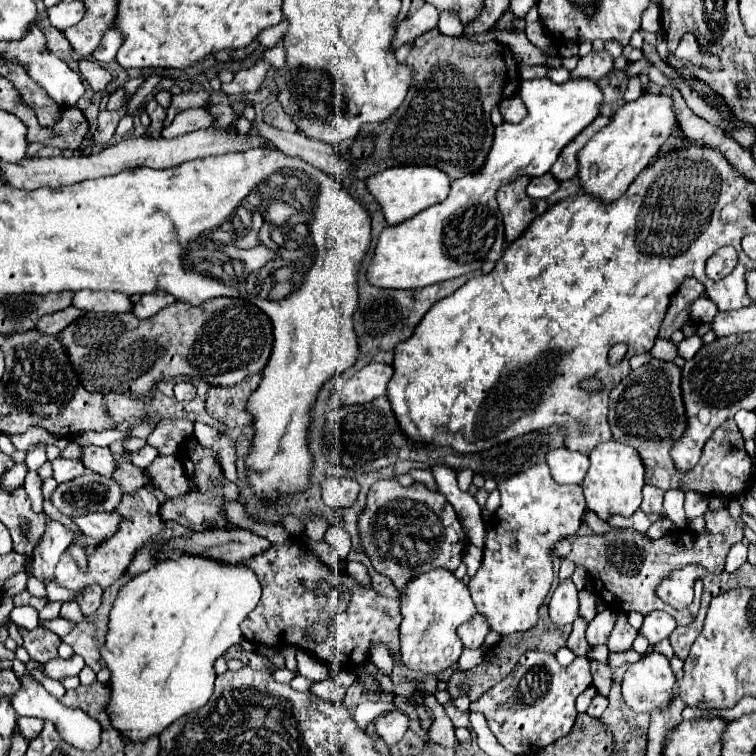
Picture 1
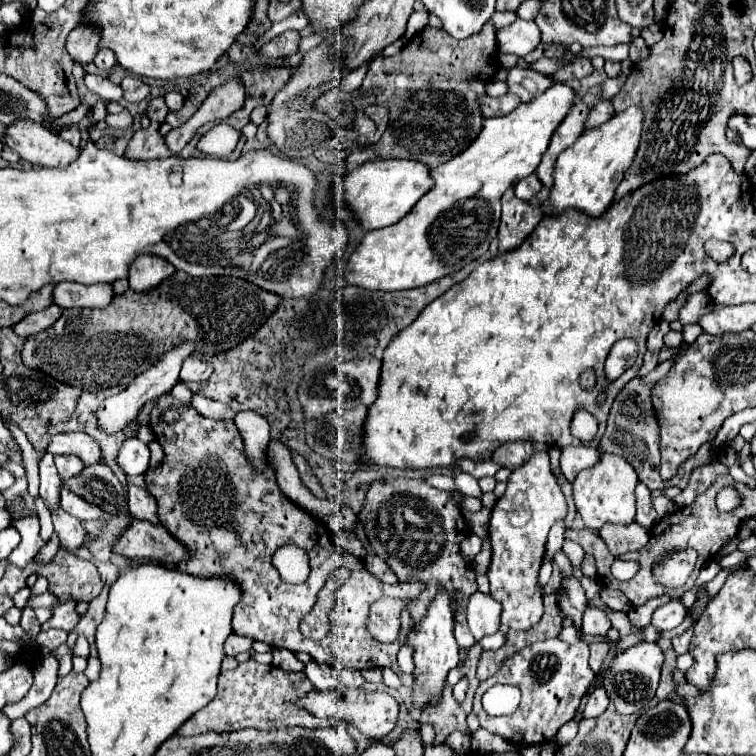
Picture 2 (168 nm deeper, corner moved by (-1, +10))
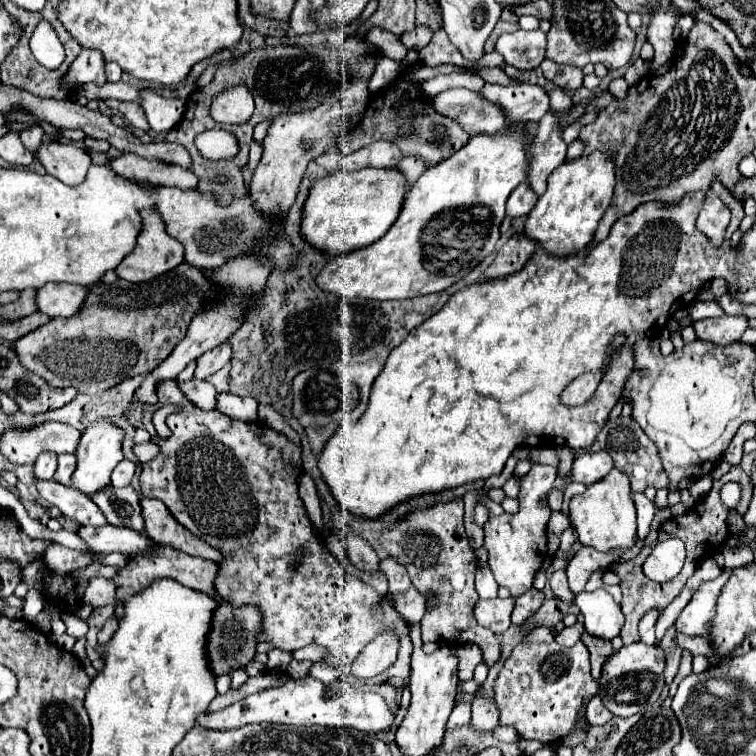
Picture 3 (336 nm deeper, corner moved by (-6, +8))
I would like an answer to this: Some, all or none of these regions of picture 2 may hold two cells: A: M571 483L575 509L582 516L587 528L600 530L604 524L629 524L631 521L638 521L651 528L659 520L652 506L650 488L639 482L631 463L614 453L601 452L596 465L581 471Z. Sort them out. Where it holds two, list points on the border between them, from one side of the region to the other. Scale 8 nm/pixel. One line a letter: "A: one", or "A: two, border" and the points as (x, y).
A: two, border (639, 482), (634, 489), (636, 504), (635, 520)

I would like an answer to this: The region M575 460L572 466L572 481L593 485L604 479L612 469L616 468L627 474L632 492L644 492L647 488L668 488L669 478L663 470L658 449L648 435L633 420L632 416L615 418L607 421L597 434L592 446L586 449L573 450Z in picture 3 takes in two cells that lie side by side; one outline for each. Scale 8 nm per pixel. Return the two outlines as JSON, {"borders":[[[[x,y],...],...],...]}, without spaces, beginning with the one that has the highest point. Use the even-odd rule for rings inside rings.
{"borders":[[[[632,416],[615,418],[607,421],[597,434],[592,446],[586,449],[573,450],[574,456],[584,455],[584,452],[607,451],[613,458],[615,468],[627,474],[632,492],[644,492],[647,488],[668,488],[669,478],[663,470],[658,449],[648,435],[633,420]]],[[[607,451],[584,452],[575,456],[572,466],[572,481],[593,485],[604,479],[615,468],[613,458]]]]}

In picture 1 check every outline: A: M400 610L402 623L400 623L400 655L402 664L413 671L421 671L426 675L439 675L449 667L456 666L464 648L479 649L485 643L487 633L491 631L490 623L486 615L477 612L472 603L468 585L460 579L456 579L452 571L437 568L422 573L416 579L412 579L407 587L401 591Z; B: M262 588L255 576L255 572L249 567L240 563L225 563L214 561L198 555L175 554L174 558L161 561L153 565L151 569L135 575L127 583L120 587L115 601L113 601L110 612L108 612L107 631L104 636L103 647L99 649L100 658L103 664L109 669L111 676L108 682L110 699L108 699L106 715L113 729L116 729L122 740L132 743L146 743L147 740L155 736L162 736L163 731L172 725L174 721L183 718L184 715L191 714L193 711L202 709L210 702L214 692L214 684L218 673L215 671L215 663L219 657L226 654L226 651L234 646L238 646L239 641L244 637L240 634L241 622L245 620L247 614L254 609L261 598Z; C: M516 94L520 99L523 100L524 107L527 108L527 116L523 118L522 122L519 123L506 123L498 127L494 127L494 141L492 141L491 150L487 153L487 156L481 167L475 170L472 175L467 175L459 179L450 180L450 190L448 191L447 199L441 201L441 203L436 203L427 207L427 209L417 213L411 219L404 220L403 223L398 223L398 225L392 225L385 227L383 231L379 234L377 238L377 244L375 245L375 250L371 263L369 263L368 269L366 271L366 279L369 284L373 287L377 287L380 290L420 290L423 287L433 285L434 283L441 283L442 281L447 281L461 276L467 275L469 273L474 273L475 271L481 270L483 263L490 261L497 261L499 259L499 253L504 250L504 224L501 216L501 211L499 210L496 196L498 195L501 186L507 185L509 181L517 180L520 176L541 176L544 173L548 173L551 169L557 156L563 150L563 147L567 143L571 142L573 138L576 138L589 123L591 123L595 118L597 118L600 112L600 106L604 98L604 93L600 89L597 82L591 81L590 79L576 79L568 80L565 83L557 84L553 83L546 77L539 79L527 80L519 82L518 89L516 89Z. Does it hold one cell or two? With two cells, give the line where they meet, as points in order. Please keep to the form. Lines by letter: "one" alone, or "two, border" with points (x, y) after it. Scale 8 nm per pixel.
A: two, border (477, 612), (456, 629), (457, 636), (464, 647)
B: one
C: one

